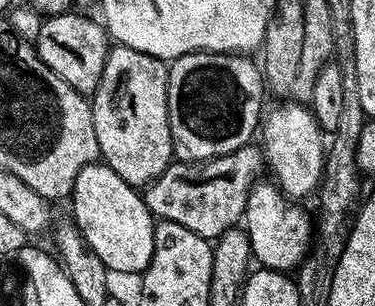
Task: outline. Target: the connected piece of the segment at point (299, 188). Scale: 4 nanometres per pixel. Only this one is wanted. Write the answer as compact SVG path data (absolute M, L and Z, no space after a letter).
M279 102L276 108L268 107L261 120L261 147L265 157L266 167L272 172L274 183L280 192L288 198L299 198L295 196L307 196L320 187L323 179L325 161L325 133L319 127L317 118L311 113L310 107L303 102Z

